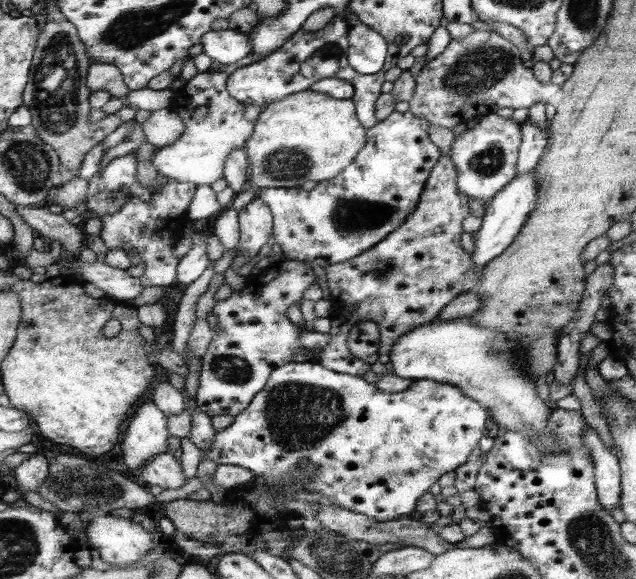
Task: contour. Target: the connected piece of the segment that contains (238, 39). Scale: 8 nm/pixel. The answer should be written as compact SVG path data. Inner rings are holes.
M230 28L224 30L210 29L201 41L204 54L220 64L232 69L232 64L250 56L252 45L248 35Z

